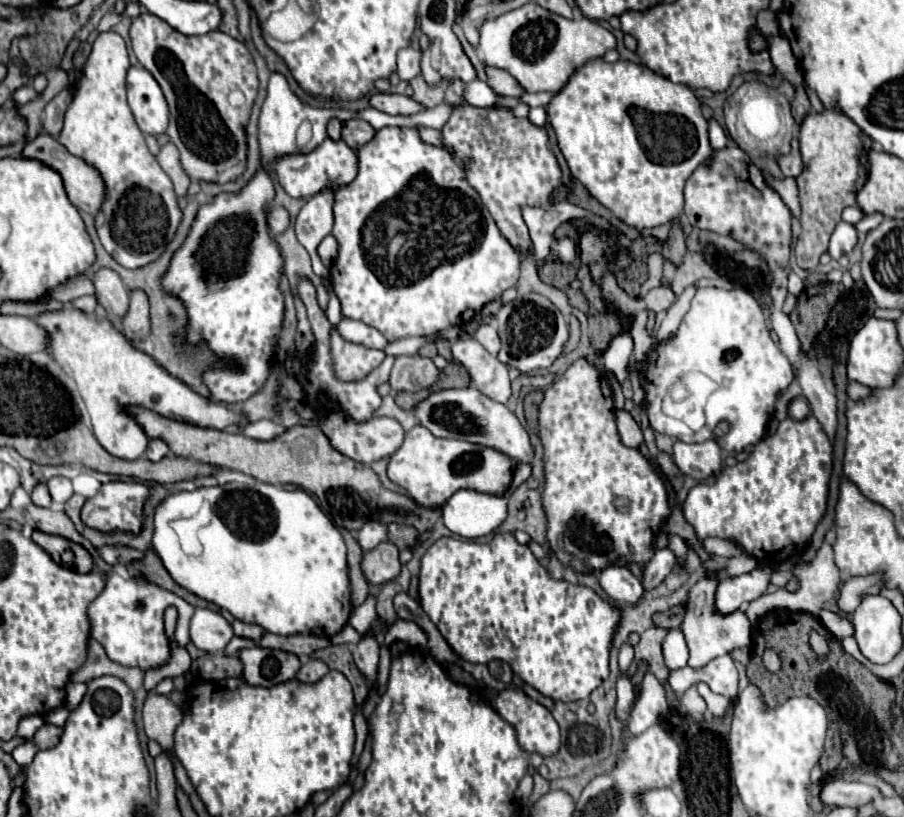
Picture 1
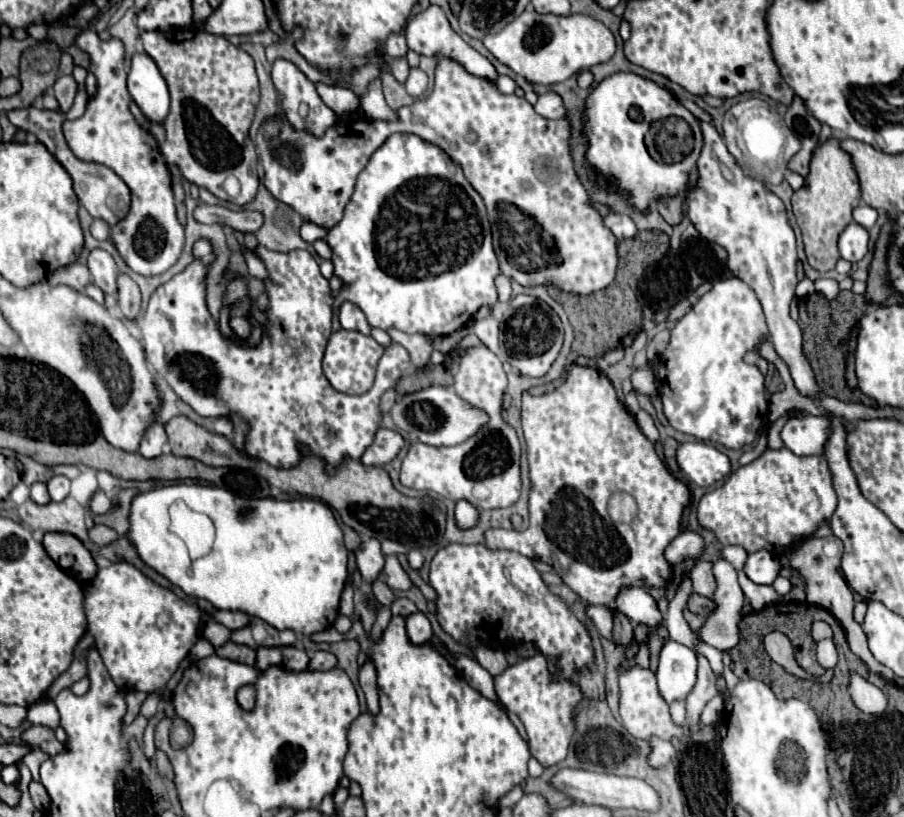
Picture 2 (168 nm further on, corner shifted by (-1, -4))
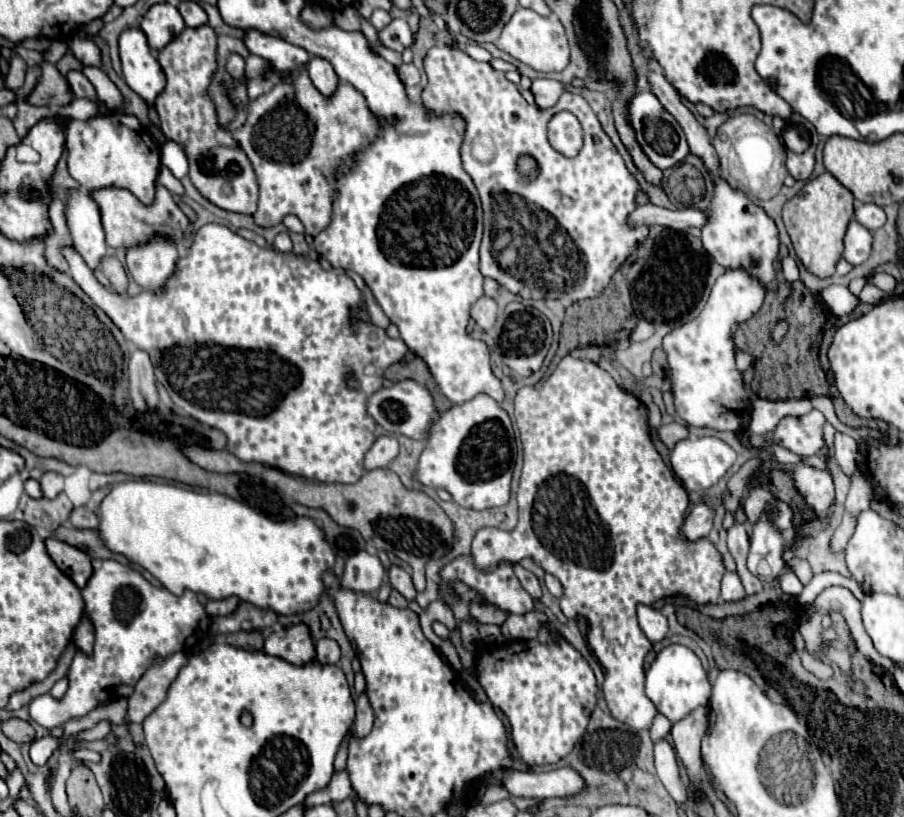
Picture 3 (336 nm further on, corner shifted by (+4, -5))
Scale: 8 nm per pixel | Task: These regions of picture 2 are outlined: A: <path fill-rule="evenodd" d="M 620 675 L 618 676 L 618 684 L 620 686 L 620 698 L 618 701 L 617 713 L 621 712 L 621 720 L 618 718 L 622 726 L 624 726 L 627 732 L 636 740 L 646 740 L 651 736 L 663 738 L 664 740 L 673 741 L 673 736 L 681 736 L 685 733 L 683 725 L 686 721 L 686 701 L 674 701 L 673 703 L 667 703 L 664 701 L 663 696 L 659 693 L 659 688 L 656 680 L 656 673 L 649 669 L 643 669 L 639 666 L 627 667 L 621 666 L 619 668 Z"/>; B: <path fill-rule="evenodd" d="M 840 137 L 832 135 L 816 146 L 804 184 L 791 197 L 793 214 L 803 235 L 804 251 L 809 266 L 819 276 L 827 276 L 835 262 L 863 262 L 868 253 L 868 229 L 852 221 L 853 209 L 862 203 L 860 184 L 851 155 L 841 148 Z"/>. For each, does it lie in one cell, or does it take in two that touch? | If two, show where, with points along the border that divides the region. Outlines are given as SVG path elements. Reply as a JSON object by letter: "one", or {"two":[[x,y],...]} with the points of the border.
{"A":{"two":[[670,703],[670,717],[682,726]]},"B":{"two":[[851,220],[837,236],[836,246],[841,261]]}}

